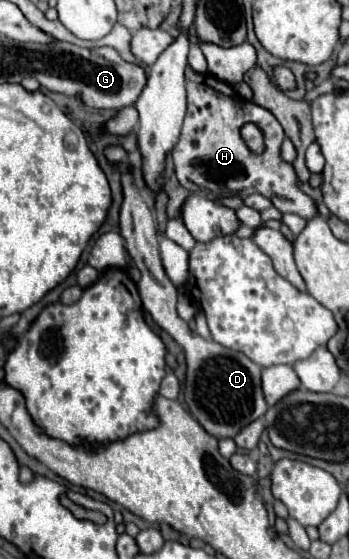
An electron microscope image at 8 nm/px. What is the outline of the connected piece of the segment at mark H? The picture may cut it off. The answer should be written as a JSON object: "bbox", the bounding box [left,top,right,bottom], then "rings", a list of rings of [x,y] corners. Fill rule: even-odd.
{"bbox":[171,65,317,219],"rings":[[[189,65],[185,70],[185,79],[187,111],[181,129],[181,145],[171,151],[179,183],[191,193],[199,193],[199,189],[209,191],[215,199],[231,195],[245,199],[245,195],[257,191],[265,195],[281,213],[295,213],[305,219],[315,217],[317,209],[313,199],[297,187],[297,173],[293,165],[287,165],[287,161],[281,159],[279,149],[285,133],[275,115],[253,101],[241,99],[241,95],[237,95],[225,81],[219,81],[209,73],[195,73]],[[247,121],[261,125],[265,133],[265,151],[261,155],[253,155],[239,135],[239,127]]]}

